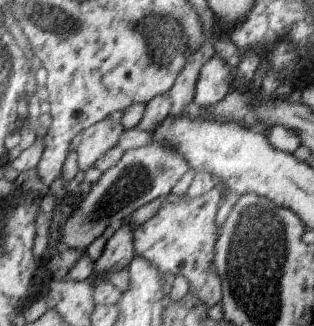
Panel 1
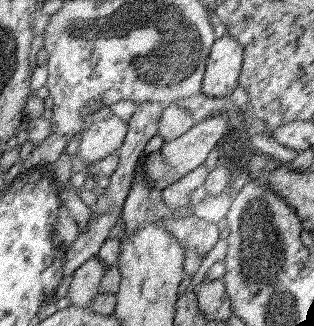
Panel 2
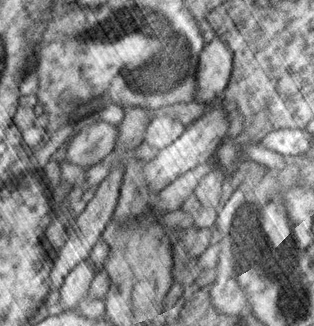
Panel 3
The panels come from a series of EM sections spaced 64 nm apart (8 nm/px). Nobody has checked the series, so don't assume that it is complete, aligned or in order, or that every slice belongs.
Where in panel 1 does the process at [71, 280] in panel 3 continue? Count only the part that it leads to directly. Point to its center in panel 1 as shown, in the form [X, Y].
[74, 302]

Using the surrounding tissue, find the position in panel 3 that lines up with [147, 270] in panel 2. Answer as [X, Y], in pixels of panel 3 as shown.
[136, 276]

